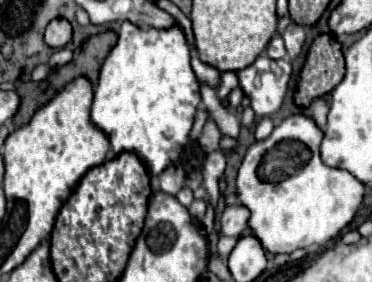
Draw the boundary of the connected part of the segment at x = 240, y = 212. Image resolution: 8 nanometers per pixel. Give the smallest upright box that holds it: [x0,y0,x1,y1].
[220,205,250,237]

